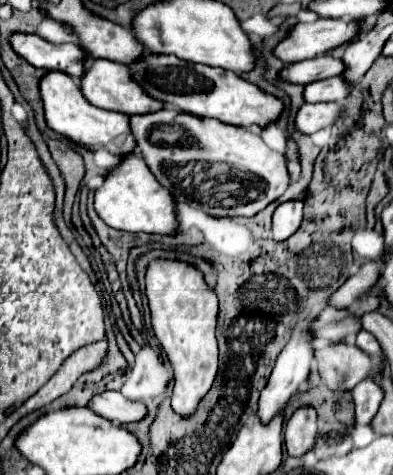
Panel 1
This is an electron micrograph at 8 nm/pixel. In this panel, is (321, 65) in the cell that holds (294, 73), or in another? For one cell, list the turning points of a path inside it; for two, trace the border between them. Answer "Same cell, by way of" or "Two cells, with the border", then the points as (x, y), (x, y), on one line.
Same cell, by way of (307, 69)

